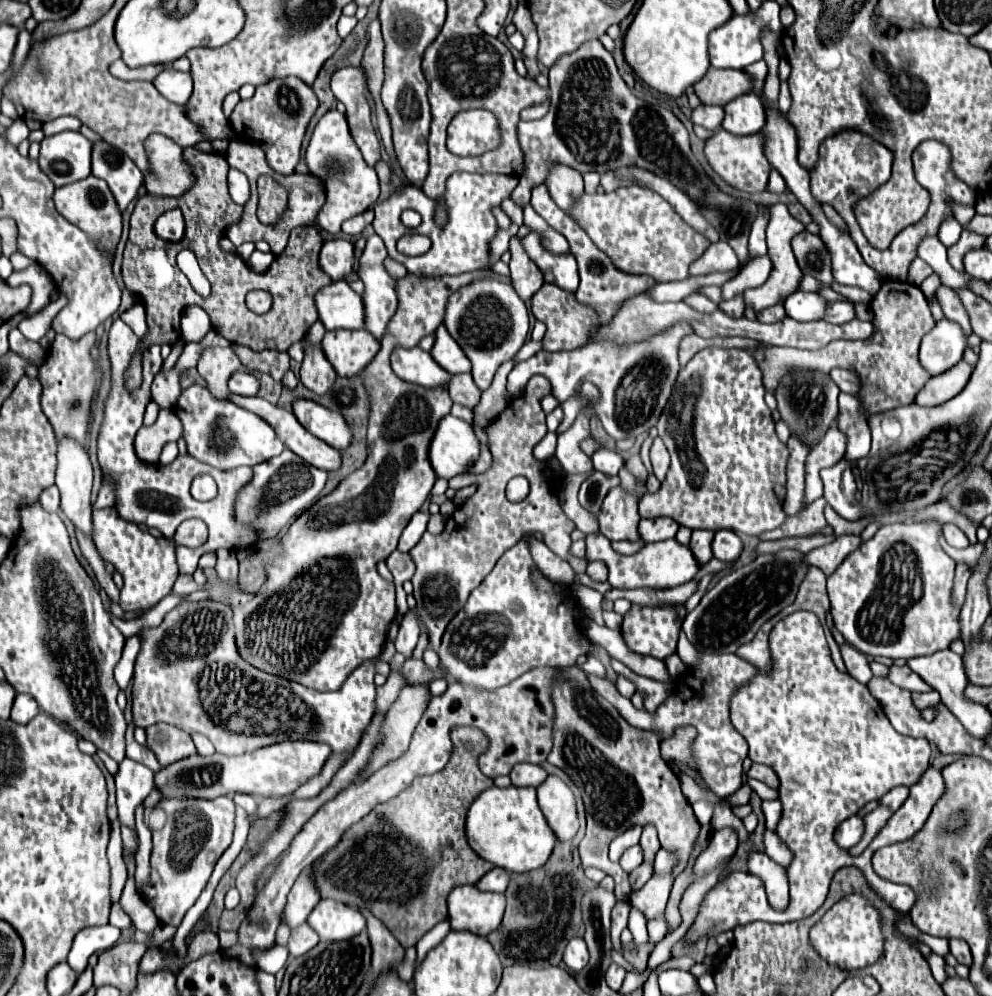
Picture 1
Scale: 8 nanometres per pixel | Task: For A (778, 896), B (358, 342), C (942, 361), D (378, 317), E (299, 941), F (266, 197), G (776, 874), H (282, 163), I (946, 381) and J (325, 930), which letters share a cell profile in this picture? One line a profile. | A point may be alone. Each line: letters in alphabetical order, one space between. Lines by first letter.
A G
B
C
D
E
F
H
I
J

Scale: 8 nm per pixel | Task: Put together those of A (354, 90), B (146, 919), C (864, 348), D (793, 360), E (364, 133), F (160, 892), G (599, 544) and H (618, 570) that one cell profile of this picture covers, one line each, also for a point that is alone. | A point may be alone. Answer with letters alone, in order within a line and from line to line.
A E
B
C D
F
G H

